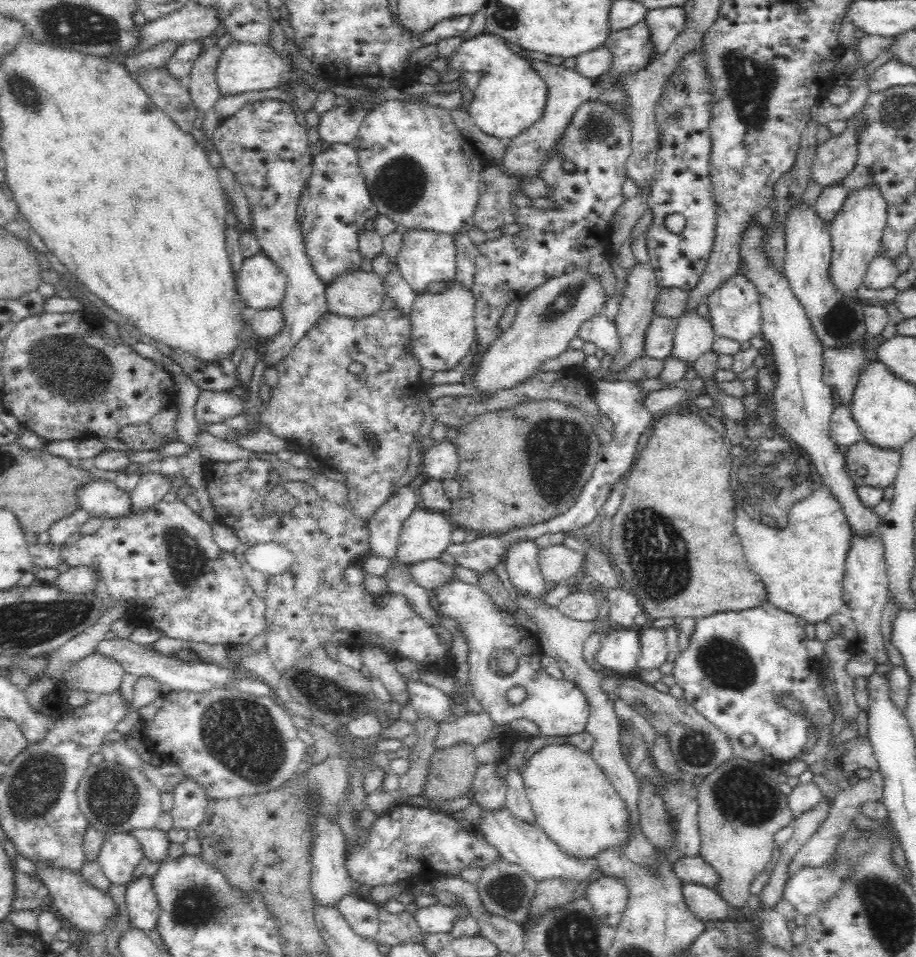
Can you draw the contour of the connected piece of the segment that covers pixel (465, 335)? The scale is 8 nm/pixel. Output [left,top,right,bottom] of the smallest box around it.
[411,282,476,370]

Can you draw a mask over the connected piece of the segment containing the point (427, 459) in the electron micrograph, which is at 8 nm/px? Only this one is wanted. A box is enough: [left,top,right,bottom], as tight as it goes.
[420,441,458,482]

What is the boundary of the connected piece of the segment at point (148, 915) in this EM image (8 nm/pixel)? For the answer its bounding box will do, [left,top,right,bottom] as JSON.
[124,874,159,932]

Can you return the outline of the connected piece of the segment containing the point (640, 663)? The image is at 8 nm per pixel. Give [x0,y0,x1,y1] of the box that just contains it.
[636,623,668,668]

